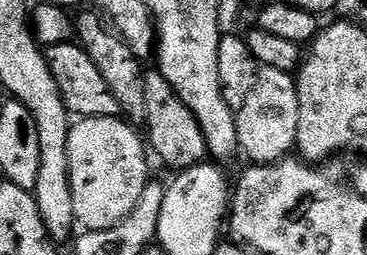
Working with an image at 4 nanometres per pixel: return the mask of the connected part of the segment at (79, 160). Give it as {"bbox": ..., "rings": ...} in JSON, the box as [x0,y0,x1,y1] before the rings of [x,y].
{"bbox":[68,116,150,232],"rings":[[[89,116],[72,125],[68,143],[70,186],[76,224],[81,229],[97,232],[122,222],[134,210],[138,198],[142,198],[142,190],[150,182],[145,141],[143,144],[131,127],[135,128],[115,116]]]}

